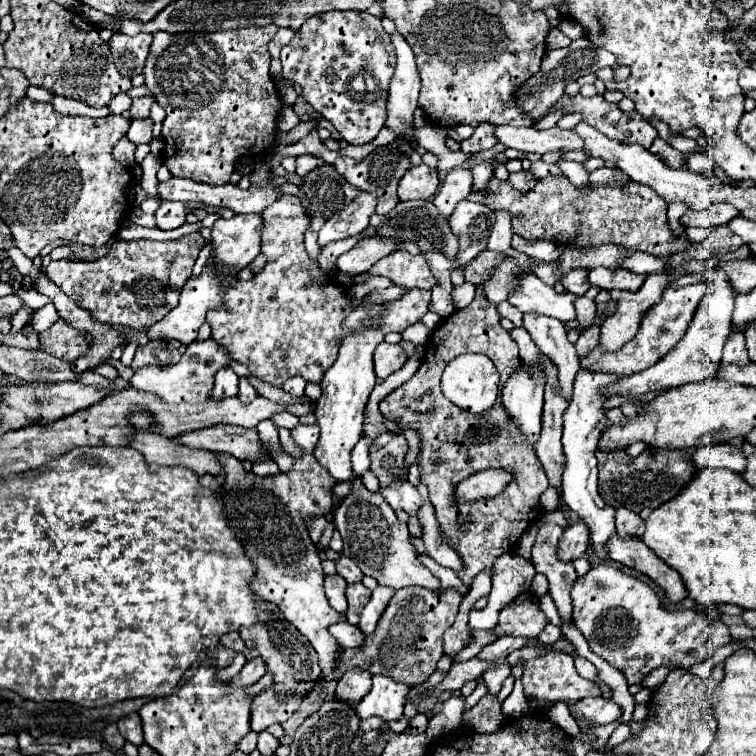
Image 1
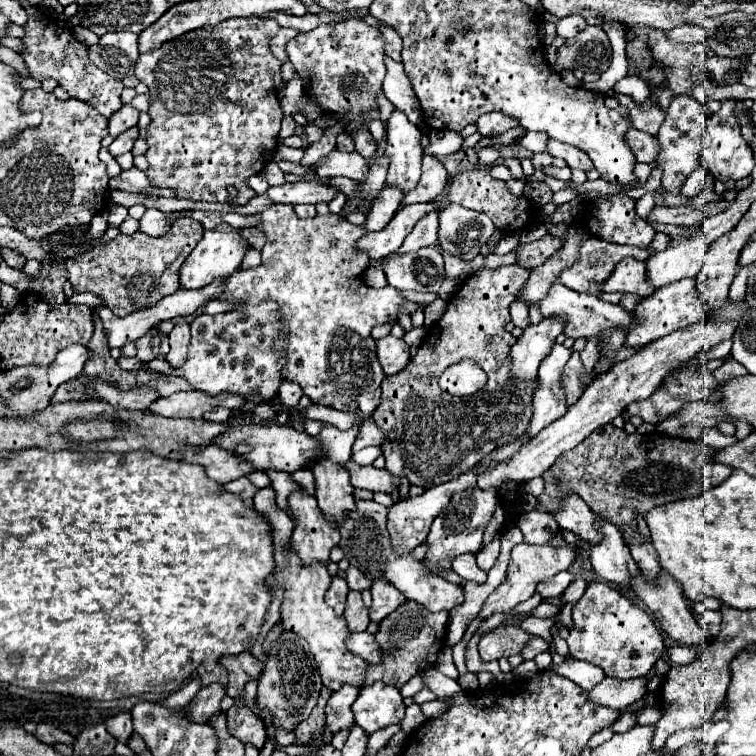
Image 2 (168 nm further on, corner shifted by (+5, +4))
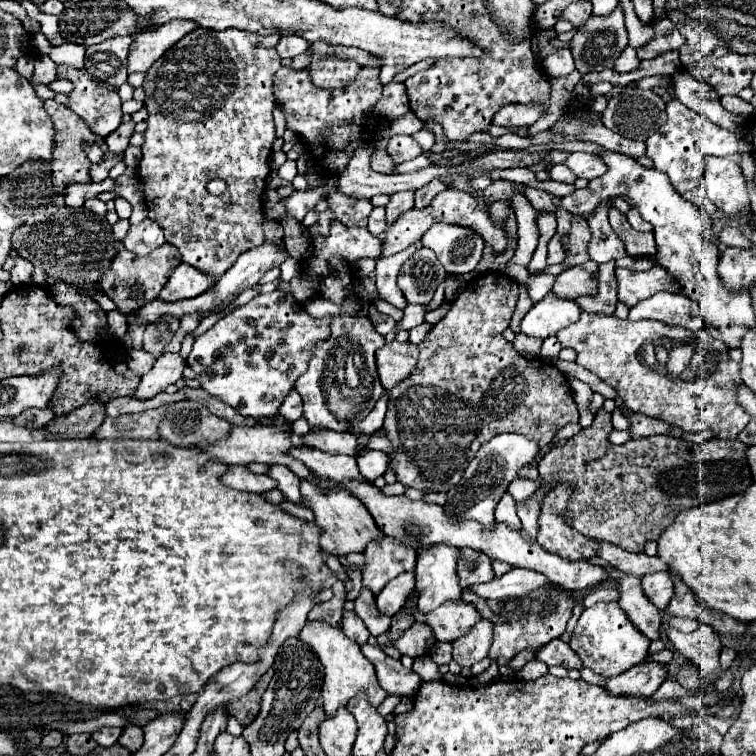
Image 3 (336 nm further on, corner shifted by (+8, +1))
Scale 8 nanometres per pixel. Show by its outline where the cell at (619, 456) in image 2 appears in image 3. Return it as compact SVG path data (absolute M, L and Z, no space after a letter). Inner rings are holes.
M600 408L590 428L580 430L564 446L554 446L538 462L540 486L548 480L558 484L570 484L572 494L568 498L568 508L564 512L566 524L582 532L584 536L612 542L628 552L644 552L646 542L658 540L662 528L672 524L680 510L688 510L706 502L716 502L742 492L752 484L752 476L746 464L746 444L738 440L708 440L704 444L694 444L674 436L648 436L640 440L628 440L626 444L614 446L608 436L612 432L611 415Z

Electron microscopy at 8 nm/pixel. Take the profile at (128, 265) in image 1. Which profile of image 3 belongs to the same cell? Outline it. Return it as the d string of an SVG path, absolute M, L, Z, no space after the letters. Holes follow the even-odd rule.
M114 242L114 246L116 246L116 256L114 256L110 268L106 272L102 272L102 280L98 282L98 286L116 304L116 310L120 314L130 316L130 314L138 312L150 300L158 298L158 292L162 290L162 286L166 284L166 280L170 278L174 268L182 262L182 258L180 258L178 248L174 248L172 244L164 244L146 256L138 256L138 254L126 250L122 242Z

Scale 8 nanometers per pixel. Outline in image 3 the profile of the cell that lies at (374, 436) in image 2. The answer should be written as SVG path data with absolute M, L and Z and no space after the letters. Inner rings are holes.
M320 430L320 432L308 432L304 436L304 444L330 452L330 454L346 454L346 456L358 456L364 448L358 446L356 434L350 432L334 432L334 430Z

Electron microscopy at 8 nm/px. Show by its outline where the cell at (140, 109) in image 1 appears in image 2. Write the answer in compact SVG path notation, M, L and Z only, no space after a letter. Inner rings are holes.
M123 105L111 119L109 119L109 135L111 137L119 137L123 131L131 129L137 125L139 119L139 111L133 109L131 105Z

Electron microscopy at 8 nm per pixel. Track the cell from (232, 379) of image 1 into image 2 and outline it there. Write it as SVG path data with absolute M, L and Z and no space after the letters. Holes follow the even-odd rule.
M215 407L215 409L207 411L203 417L209 419L209 421L219 421L219 423L223 423L223 421L229 419L229 415L231 415L229 409L225 409L225 407Z

